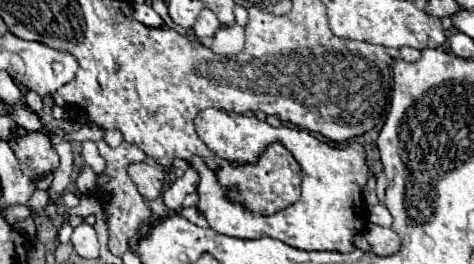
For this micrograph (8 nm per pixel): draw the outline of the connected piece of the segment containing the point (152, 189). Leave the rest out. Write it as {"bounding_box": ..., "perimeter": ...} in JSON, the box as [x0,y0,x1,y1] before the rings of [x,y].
{"bounding_box":[128,162,164,200],"perimeter":[[[138,162],[132,164],[128,168],[128,174],[132,178],[132,182],[136,184],[138,192],[146,198],[146,200],[156,200],[162,192],[162,184],[164,184],[164,174],[162,170],[146,164],[146,162]]]}

